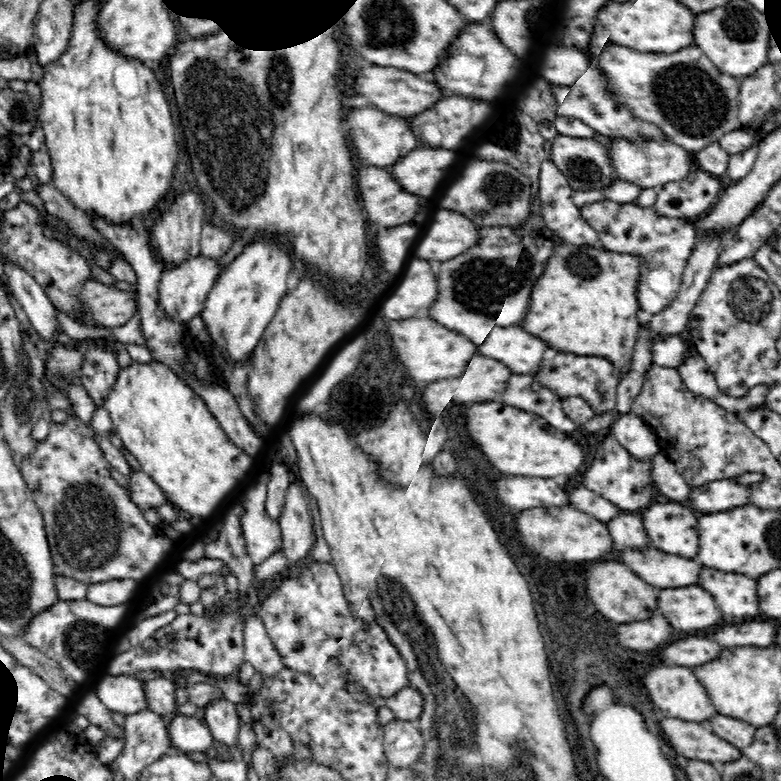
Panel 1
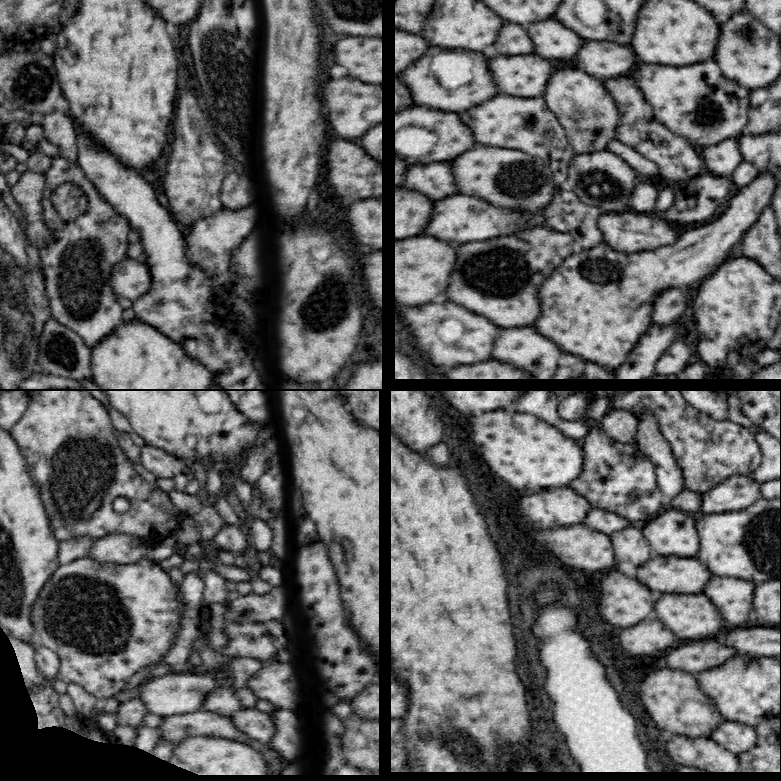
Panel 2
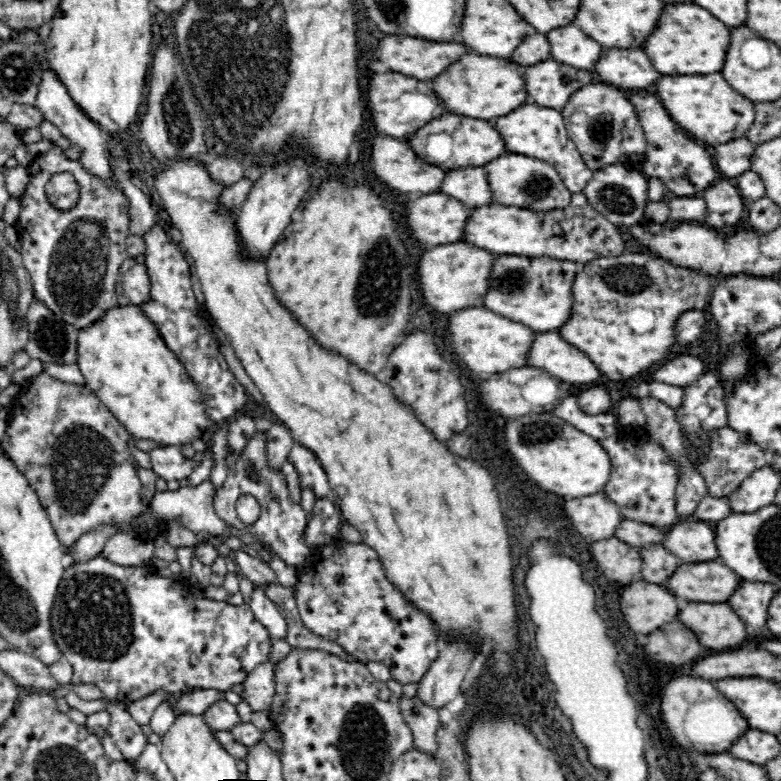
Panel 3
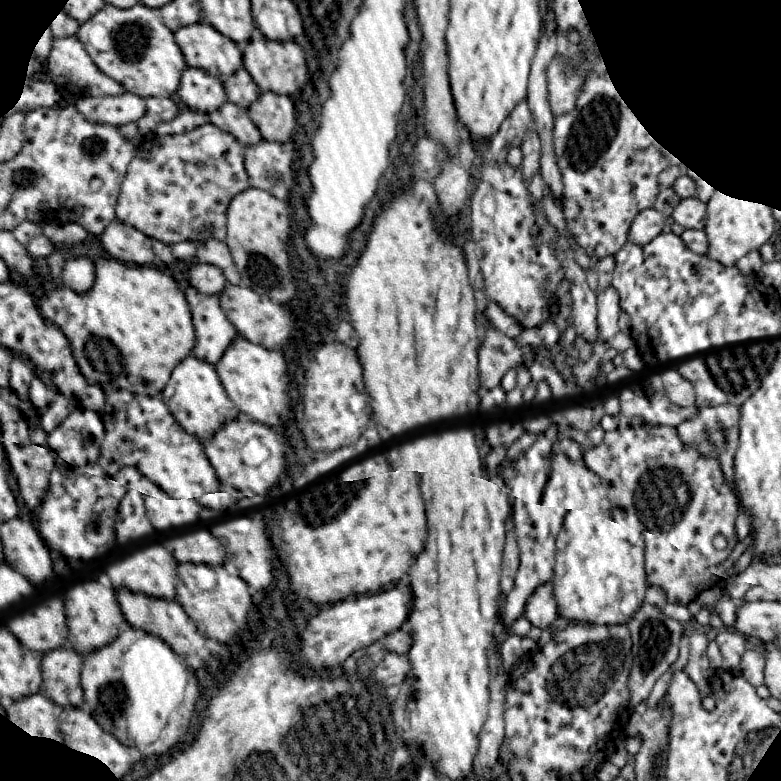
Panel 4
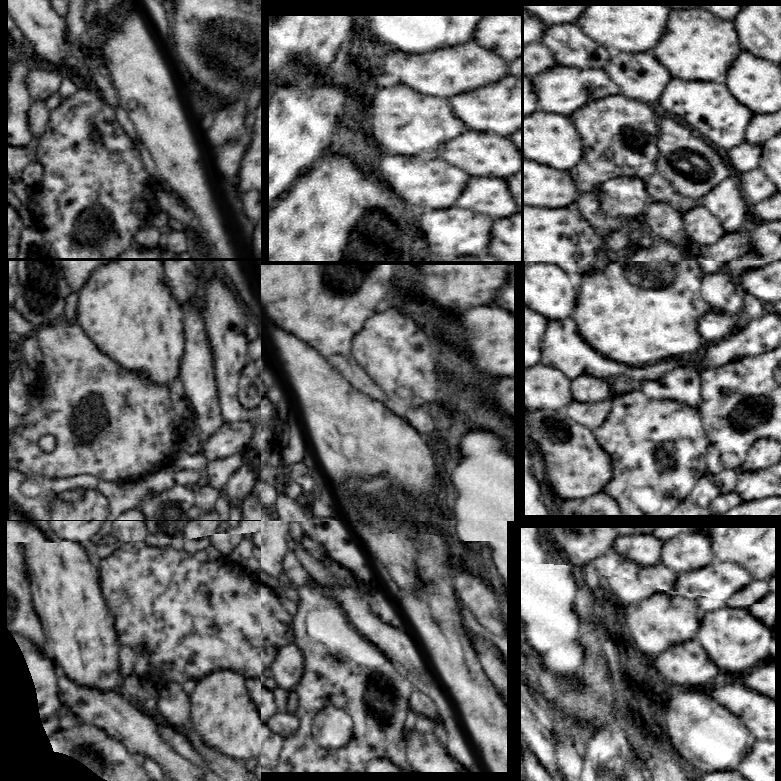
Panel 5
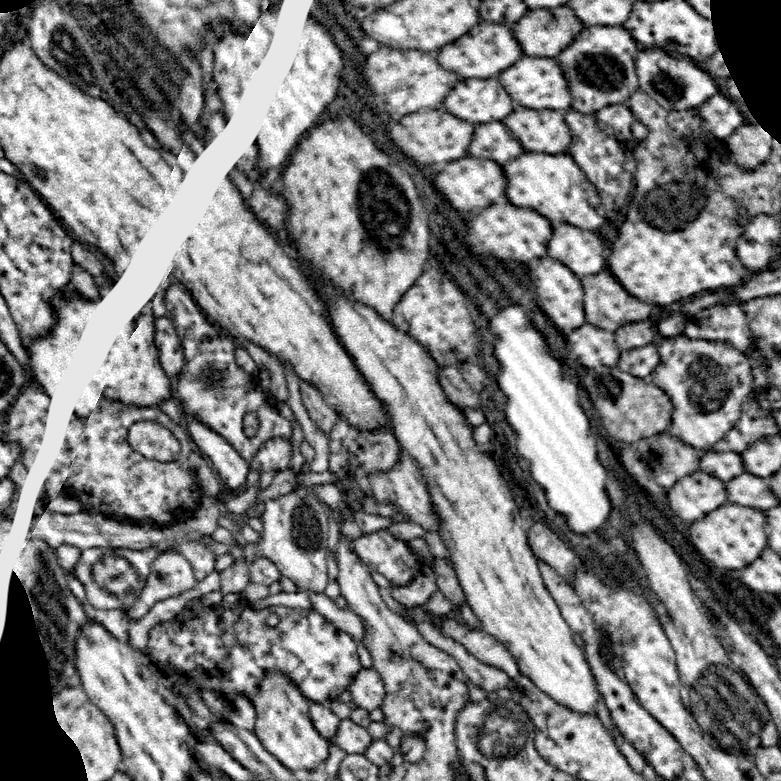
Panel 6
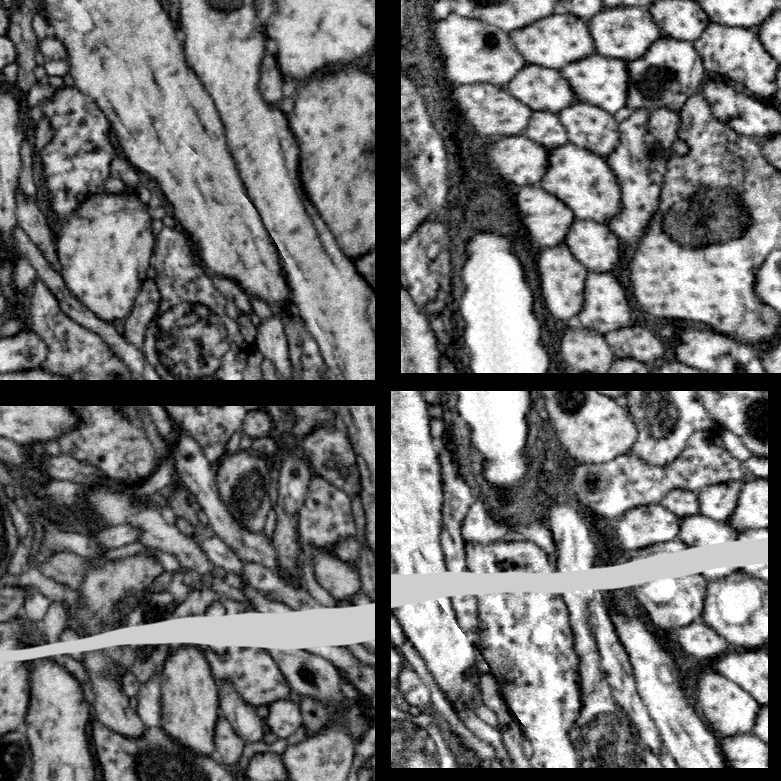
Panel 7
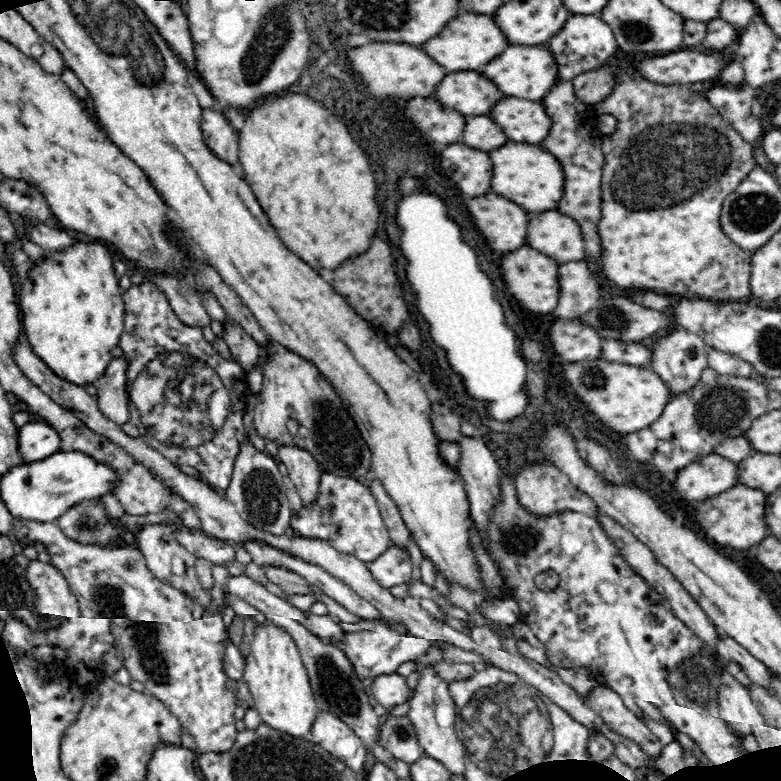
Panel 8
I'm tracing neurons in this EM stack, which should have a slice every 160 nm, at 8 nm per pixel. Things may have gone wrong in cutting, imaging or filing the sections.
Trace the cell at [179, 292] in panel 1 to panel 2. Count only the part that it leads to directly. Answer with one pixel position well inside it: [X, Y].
[214, 238]

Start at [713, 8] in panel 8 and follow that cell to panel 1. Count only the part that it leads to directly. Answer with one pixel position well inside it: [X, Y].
[736, 39]

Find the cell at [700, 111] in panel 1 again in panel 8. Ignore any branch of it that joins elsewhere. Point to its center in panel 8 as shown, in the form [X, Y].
[639, 21]

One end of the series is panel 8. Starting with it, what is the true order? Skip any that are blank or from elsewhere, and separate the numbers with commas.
8, 7, 6, 5, 4, 3, 2, 1

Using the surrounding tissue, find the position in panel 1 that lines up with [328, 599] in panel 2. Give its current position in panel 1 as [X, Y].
[347, 604]

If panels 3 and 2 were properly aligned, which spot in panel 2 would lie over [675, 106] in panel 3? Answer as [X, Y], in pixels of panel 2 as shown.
[673, 94]

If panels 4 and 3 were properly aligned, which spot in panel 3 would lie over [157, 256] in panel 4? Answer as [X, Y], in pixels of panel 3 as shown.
[654, 384]

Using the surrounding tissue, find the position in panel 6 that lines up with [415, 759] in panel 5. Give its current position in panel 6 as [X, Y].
[500, 759]

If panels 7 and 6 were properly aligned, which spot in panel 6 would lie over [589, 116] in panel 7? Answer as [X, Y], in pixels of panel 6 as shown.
[550, 114]

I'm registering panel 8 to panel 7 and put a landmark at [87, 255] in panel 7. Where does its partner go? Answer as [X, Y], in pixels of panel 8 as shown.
[58, 344]

